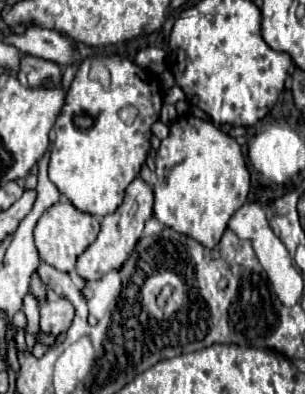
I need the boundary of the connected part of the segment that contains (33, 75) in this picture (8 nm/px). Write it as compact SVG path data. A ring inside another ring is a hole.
M23 55L19 71L23 73L23 77L27 79L27 83L31 87L35 87L35 85L59 85L59 75L61 75L59 65L55 65L51 61Z

